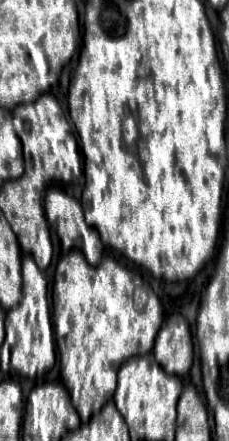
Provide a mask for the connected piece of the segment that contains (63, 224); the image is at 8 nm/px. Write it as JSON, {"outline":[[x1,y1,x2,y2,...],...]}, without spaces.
{"outline":[[48,188,45,196,45,216,55,226,63,253,81,250,91,266,101,262,104,245,95,228,85,222,81,204,61,190]]}

